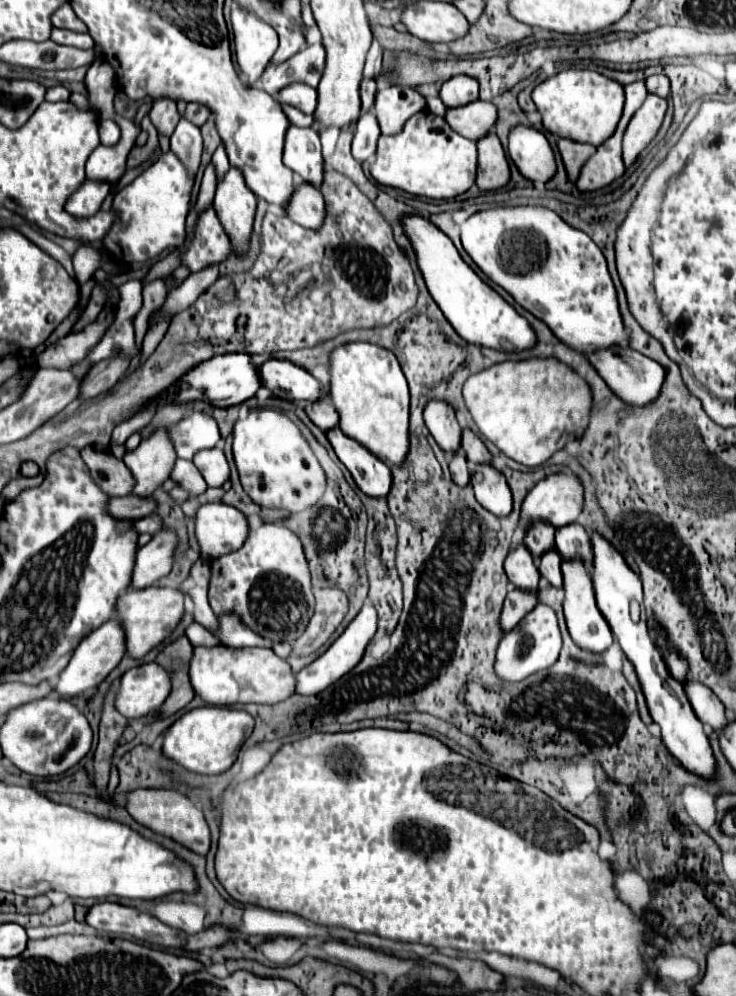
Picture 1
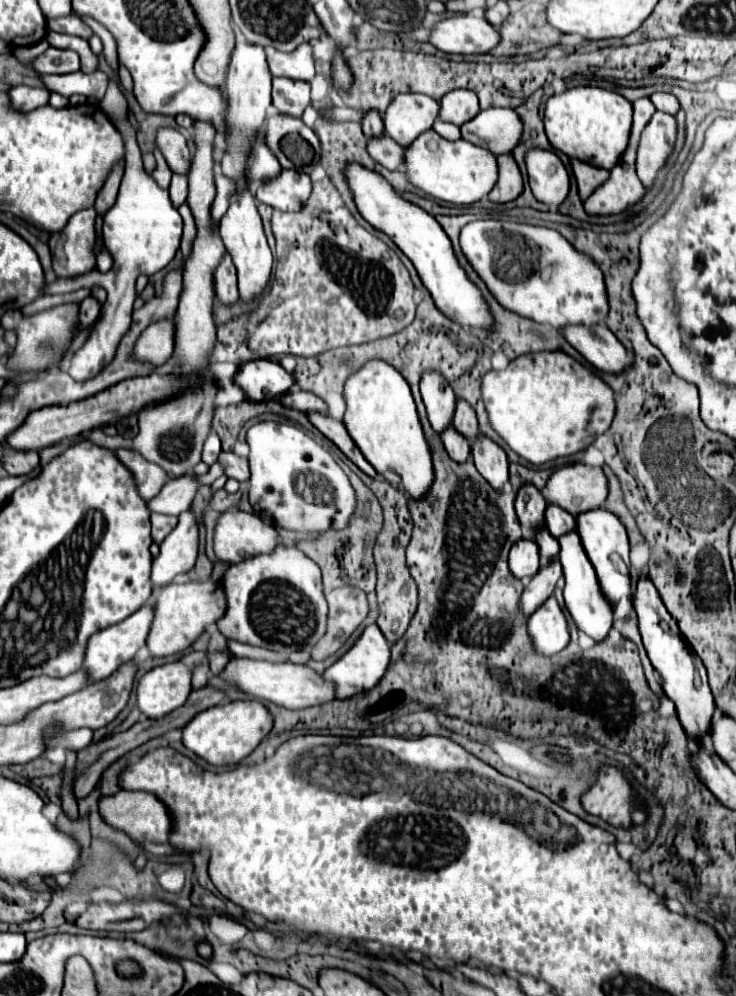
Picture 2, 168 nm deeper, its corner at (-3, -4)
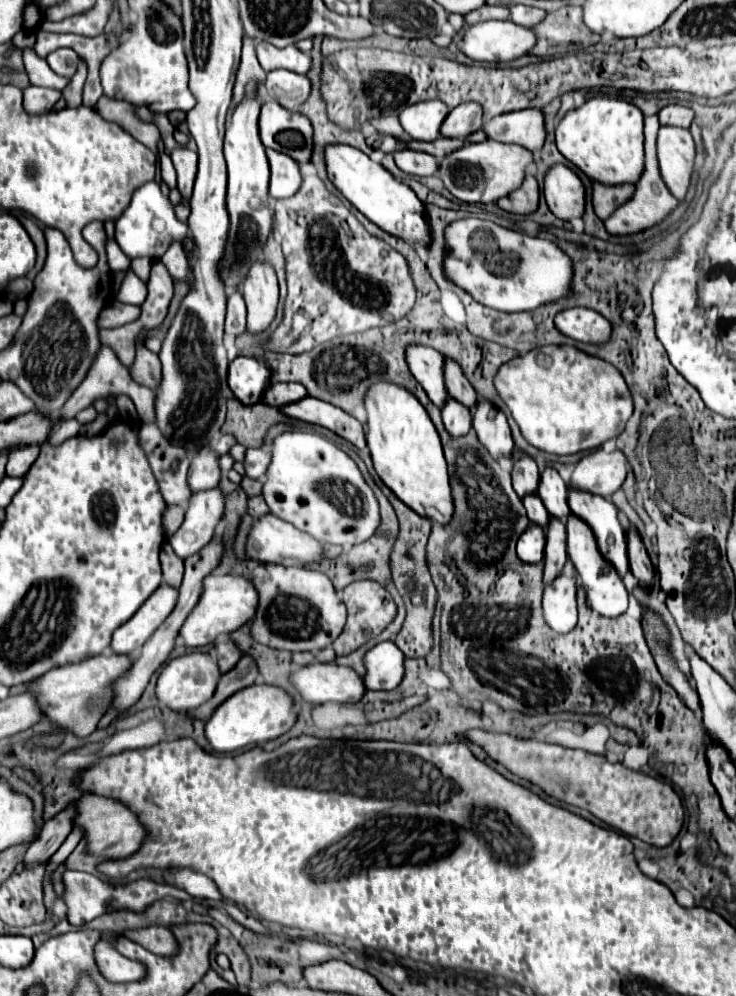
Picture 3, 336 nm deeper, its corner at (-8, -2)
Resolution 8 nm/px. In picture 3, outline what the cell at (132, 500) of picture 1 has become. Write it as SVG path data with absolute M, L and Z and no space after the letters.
M212 444L198 450L192 458L190 470L188 470L188 484L192 492L208 490L218 486L220 482L220 466L218 466L218 454L214 452Z

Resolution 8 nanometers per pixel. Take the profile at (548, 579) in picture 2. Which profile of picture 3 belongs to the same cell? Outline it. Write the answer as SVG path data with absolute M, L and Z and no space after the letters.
M552 518L546 526L546 552L544 552L544 582L550 584L564 568L566 554L566 520Z

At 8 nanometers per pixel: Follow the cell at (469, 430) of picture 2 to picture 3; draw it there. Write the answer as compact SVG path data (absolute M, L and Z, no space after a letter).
M444 358L444 380L446 380L446 390L450 396L454 396L458 402L462 402L468 408L474 408L474 404L478 402L478 396L472 388L472 384L468 382L468 378L464 376L462 368L458 366L456 360L452 358Z

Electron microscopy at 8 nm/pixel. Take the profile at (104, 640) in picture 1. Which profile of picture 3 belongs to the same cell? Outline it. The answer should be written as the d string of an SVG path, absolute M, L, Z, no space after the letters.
M160 584L158 592L142 604L142 608L126 622L122 628L118 628L112 636L112 652L116 654L132 654L138 652L142 644L156 632L156 628L170 616L174 610L174 604L178 602L178 588L172 588L168 584Z

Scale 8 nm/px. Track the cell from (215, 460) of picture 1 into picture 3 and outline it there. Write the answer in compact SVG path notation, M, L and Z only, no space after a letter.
M248 448L244 466L246 466L246 476L250 478L264 478L268 466L270 466L270 452L266 448Z

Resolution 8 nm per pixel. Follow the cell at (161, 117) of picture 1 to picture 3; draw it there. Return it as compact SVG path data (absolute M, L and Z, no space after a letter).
M180 146L176 148L172 154L172 162L174 168L178 172L178 190L184 198L190 200L192 196L192 188L194 188L194 178L196 178L196 166L198 166L198 156L196 152Z

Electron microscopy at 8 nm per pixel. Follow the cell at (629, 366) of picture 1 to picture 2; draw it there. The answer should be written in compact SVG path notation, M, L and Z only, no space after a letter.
M569 326L563 332L569 344L601 372L621 374L633 366L633 356L607 326Z

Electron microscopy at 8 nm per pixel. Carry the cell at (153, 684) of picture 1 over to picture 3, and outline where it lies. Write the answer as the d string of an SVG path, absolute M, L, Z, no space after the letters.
M192 652L192 654L184 654L180 658L170 660L164 670L158 676L158 684L156 684L156 694L158 700L172 708L174 712L192 712L194 708L198 708L200 704L204 704L206 700L210 700L210 696L214 694L216 686L218 686L218 678L220 678L220 670L218 670L218 660L208 654L208 652Z

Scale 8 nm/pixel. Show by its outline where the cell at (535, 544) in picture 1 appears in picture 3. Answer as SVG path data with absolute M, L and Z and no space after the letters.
M518 452L518 456L514 458L512 454L512 460L514 460L514 468L512 468L512 486L514 490L524 496L524 494L534 494L538 490L538 480L540 480L540 470L536 466L536 462L526 454L526 452Z

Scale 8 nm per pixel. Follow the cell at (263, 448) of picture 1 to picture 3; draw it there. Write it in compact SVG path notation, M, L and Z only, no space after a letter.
M284 432L274 440L272 462L266 472L262 494L274 516L294 524L302 532L308 532L316 540L326 544L338 544L342 548L356 546L374 536L374 532L380 526L378 500L372 488L366 484L364 476L360 474L356 462L336 444L314 432Z

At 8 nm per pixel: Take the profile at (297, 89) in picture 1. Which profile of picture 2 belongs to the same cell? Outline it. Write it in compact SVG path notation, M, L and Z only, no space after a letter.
M273 78L273 106L281 114L301 116L311 104L309 82L293 82L289 78Z

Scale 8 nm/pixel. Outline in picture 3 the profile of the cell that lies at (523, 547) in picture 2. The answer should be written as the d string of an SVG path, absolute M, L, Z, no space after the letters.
M530 524L526 532L518 540L518 556L524 562L540 562L544 556L544 546L546 546L546 532L538 524Z

